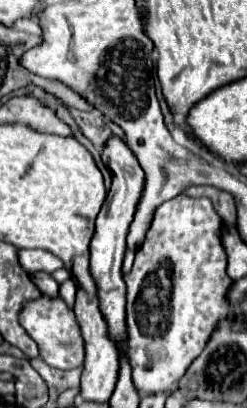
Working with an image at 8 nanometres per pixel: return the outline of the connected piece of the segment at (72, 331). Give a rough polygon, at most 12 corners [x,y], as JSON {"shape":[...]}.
{"shape":[[61,297],[23,303],[19,323],[41,359],[83,367],[85,341]]}

